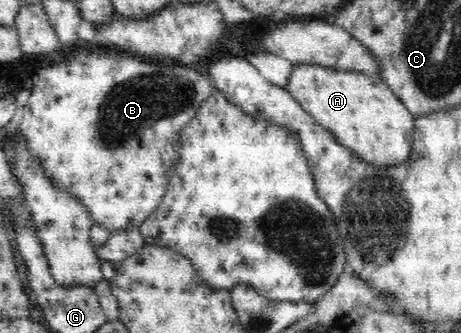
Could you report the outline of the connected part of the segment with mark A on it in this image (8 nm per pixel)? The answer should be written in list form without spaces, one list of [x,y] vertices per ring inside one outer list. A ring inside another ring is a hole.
[[[295,64],[286,88],[311,117],[329,130],[337,143],[377,167],[405,163],[413,149],[412,114],[385,81],[336,67]]]

